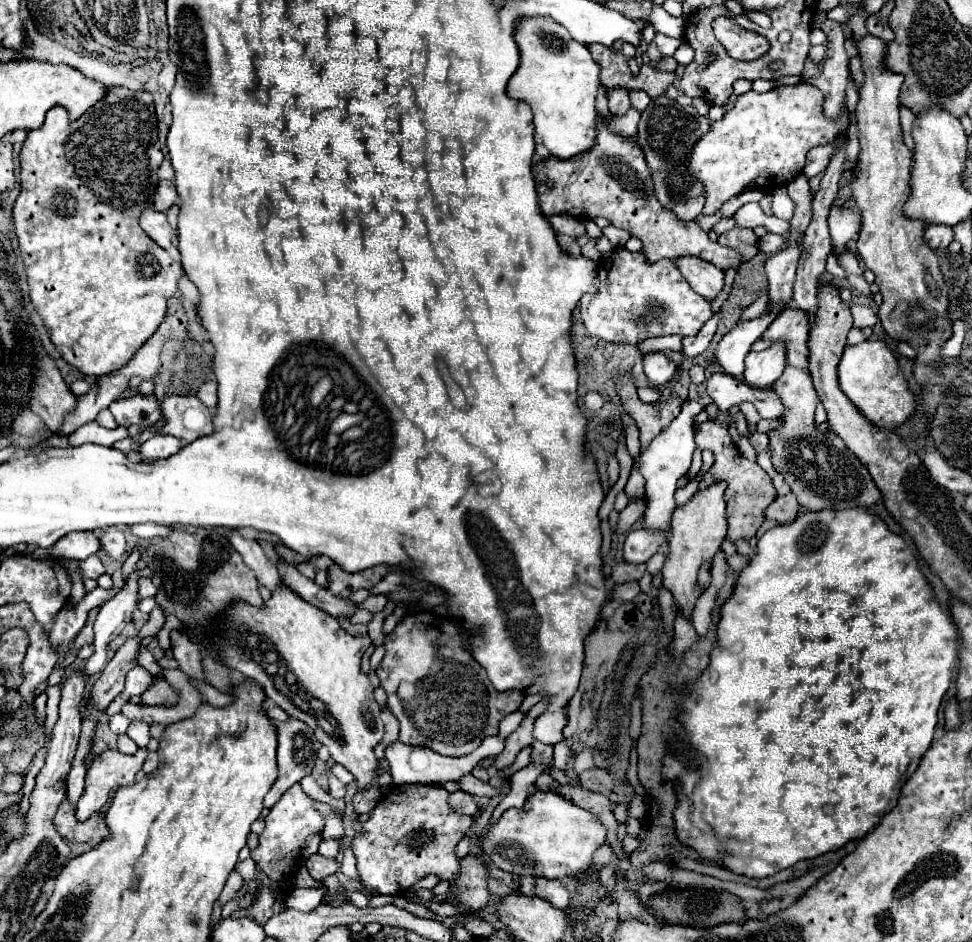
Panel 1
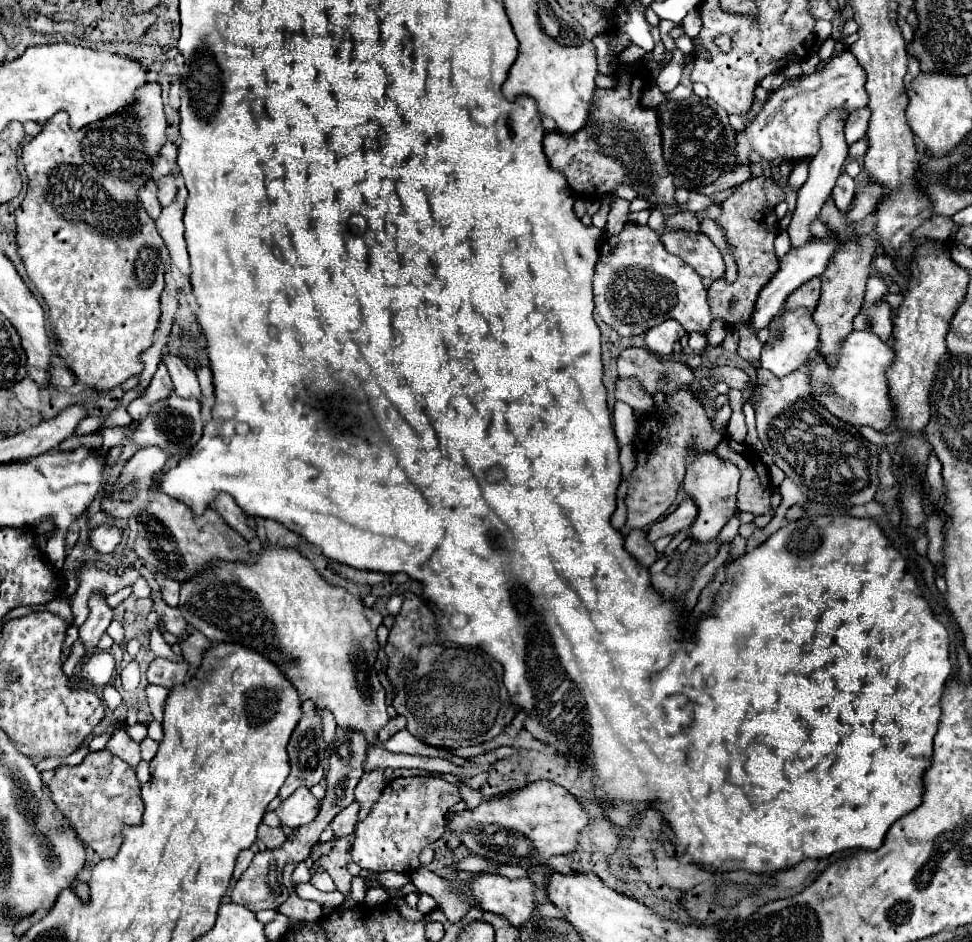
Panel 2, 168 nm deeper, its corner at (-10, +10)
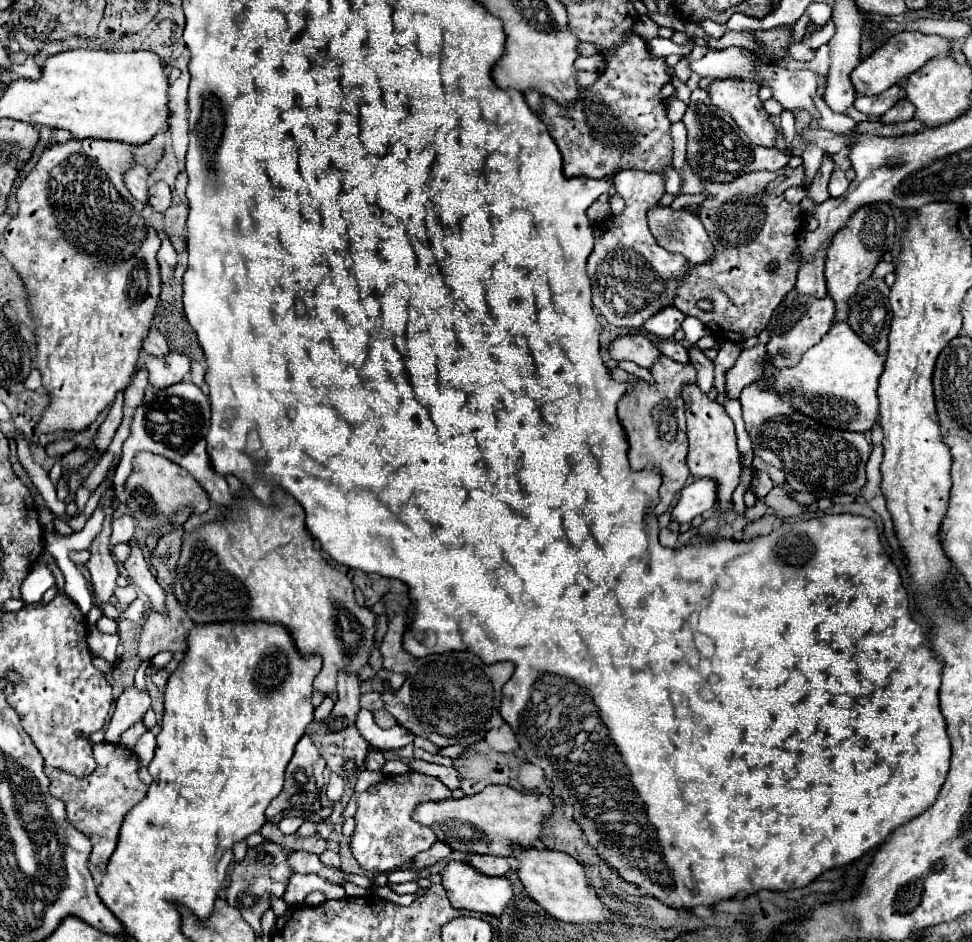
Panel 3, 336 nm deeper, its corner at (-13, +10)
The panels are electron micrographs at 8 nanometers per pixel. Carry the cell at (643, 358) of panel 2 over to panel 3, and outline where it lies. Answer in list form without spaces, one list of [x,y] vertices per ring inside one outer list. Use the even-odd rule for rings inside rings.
[[[644,335],[618,337],[612,341],[608,353],[616,361],[632,361],[646,369],[650,369],[650,365],[654,365],[654,361],[658,361],[658,357],[662,355],[658,347],[654,347],[652,341]]]

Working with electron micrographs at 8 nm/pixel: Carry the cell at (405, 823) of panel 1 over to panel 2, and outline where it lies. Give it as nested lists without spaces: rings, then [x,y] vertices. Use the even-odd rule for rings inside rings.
[[[423,775],[393,779],[371,807],[371,813],[357,823],[351,859],[373,873],[399,871],[411,875],[419,867],[419,853],[443,835],[443,817],[457,801],[461,801],[459,789],[443,779]]]

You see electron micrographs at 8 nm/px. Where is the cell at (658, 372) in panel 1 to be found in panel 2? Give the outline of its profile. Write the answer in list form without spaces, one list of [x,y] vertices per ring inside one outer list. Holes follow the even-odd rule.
[[[669,319],[669,321],[663,321],[655,327],[651,327],[647,333],[645,333],[645,343],[647,347],[657,353],[657,355],[665,355],[669,357],[673,353],[673,345],[685,335],[685,329],[679,325],[679,321],[675,319]]]

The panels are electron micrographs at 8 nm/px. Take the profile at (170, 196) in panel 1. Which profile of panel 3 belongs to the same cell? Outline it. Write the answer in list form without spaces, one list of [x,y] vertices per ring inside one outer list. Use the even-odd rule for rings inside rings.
[[[158,181],[150,187],[148,203],[154,207],[154,211],[164,213],[170,207],[170,201],[172,201],[172,193],[170,193],[170,187],[164,181]]]

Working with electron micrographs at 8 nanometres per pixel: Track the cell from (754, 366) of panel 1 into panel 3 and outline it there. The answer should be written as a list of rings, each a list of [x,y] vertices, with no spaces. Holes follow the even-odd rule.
[[[790,295],[786,297],[776,311],[772,313],[772,319],[768,323],[768,333],[770,333],[770,341],[766,345],[766,351],[772,359],[774,367],[794,367],[802,353],[806,349],[810,349],[812,345],[816,345],[828,331],[834,319],[834,301],[830,297],[824,299],[814,299],[810,295]]]

